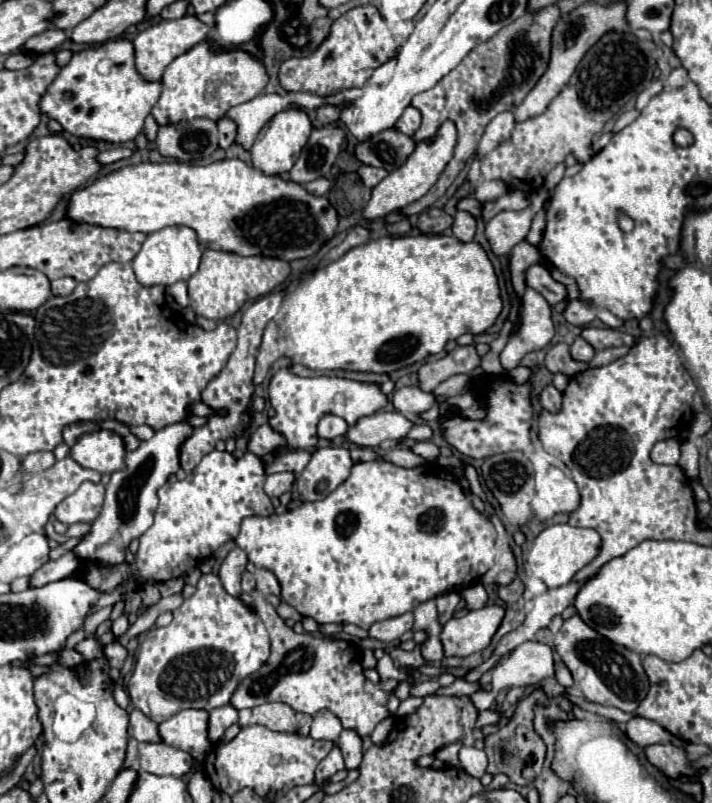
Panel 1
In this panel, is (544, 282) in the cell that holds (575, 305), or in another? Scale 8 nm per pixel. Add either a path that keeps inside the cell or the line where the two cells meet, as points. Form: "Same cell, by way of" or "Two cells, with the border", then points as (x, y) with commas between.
Two cells, with the border (551, 268), (551, 274), (553, 275), (553, 278), (556, 278), (559, 282), (565, 283), (565, 286), (568, 290), (567, 300)

